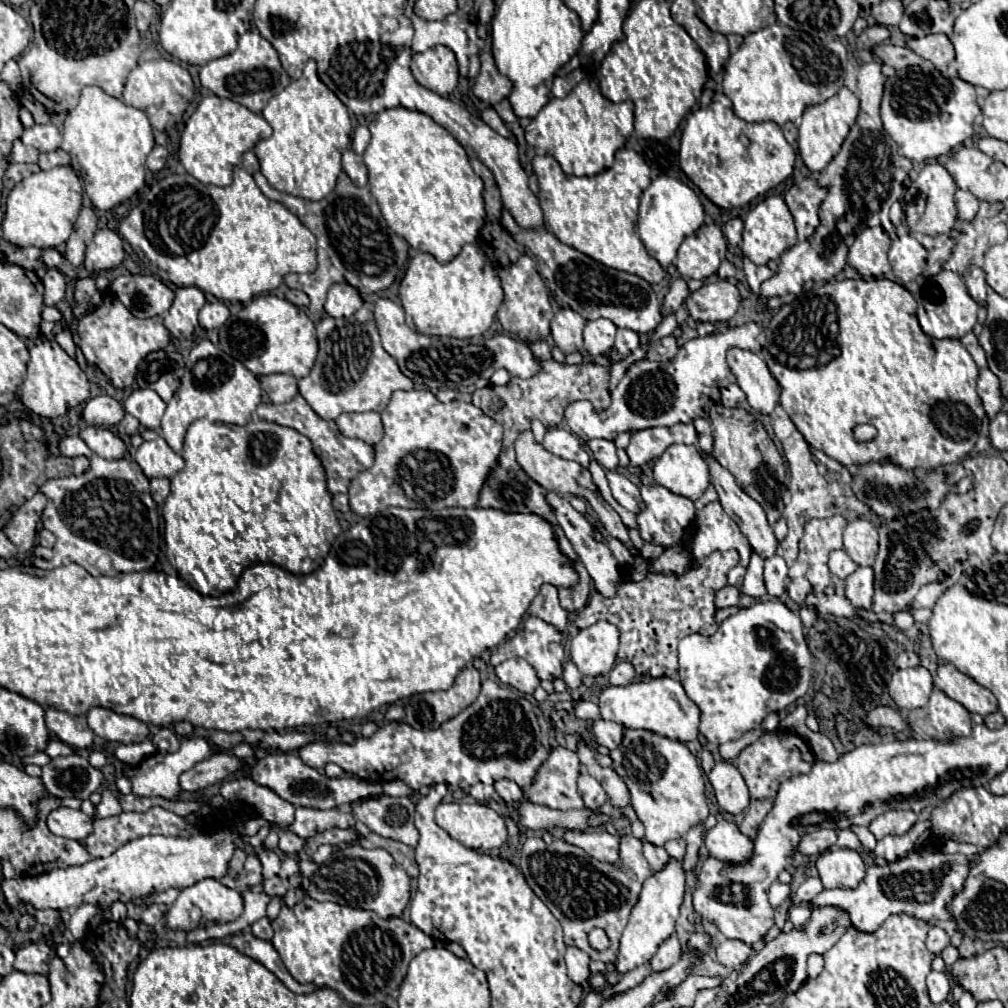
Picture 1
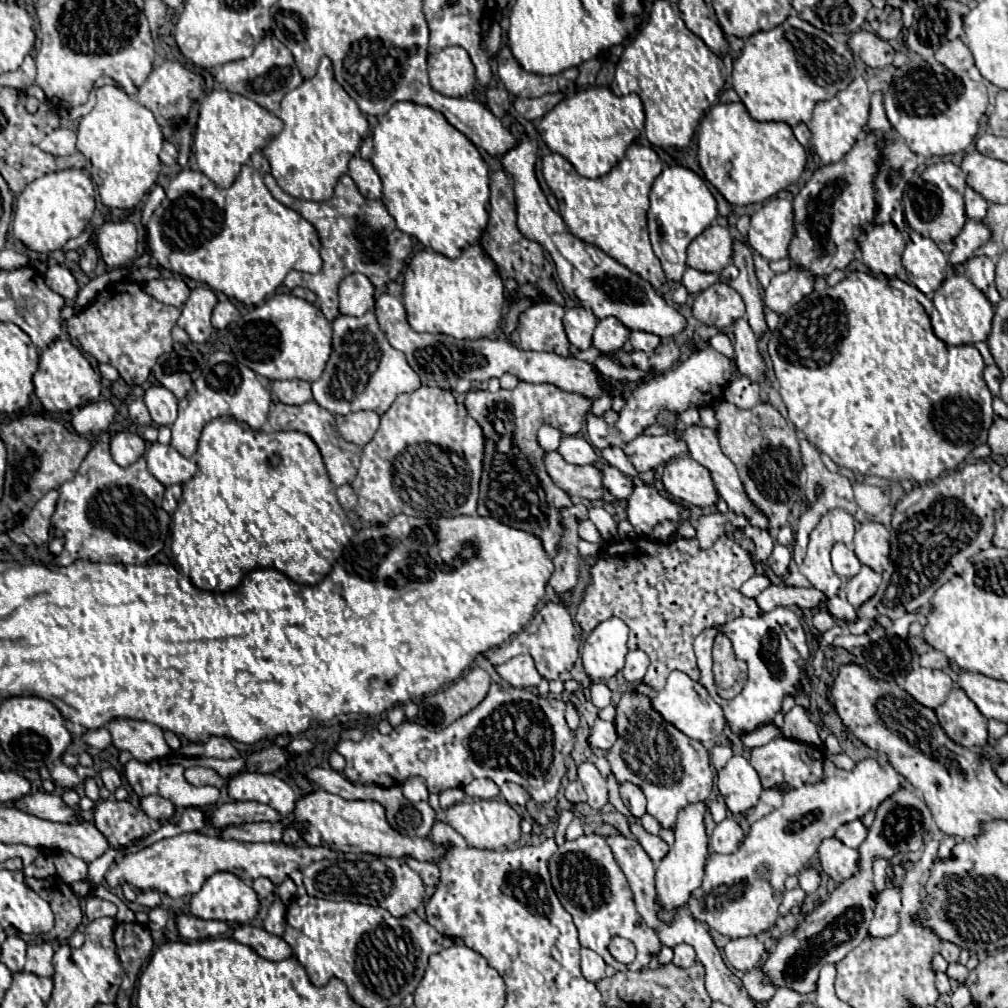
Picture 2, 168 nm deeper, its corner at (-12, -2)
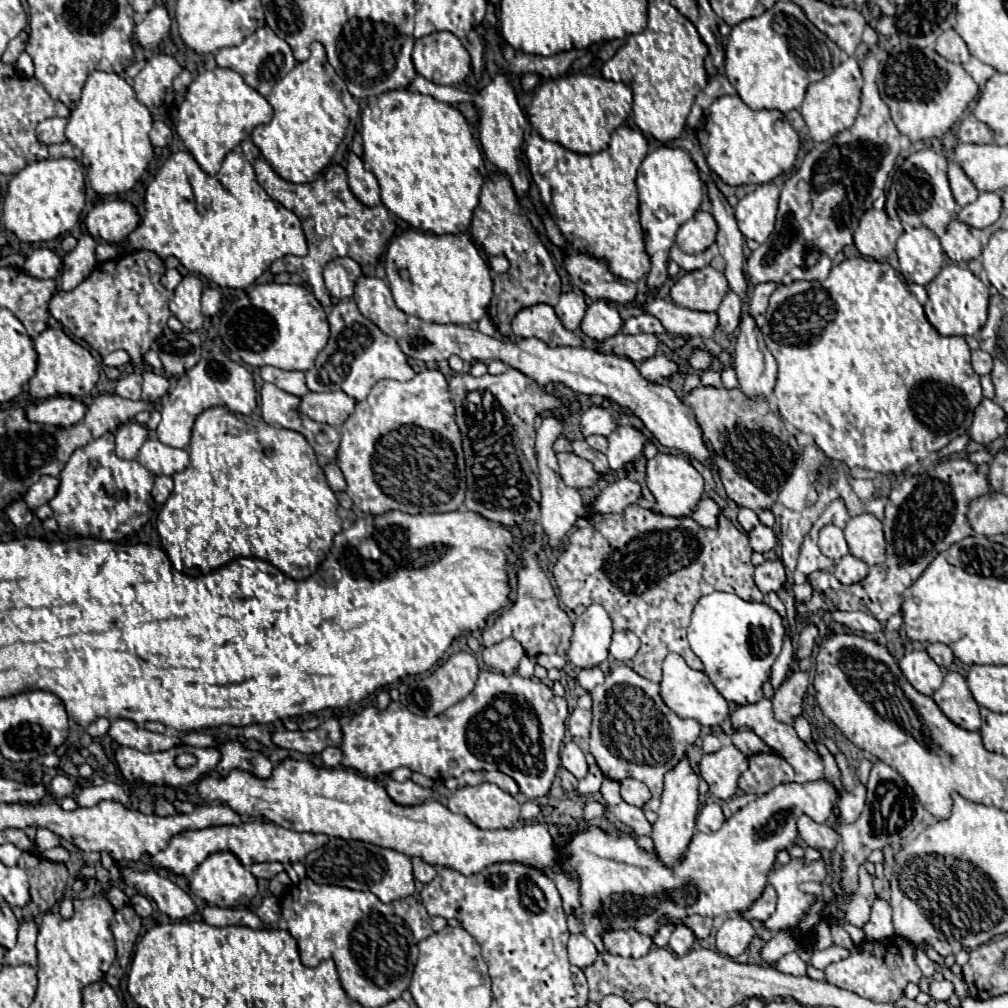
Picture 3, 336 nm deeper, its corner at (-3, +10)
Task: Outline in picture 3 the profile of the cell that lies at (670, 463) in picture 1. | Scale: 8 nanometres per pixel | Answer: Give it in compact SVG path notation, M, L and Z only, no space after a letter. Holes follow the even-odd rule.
M657 453L653 459L647 461L647 487L655 497L655 513L671 515L671 517L687 517L695 511L697 503L703 495L703 477L699 471L689 463L683 455L669 455L669 453Z

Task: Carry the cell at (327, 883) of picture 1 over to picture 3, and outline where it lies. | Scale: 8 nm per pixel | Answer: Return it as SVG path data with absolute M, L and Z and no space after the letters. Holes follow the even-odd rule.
M333 837L329 839L327 845L323 845L317 851L311 851L305 857L305 867L307 867L307 875L317 883L341 885L341 887L349 887L357 891L371 891L383 903L409 897L415 891L413 867L407 855L393 849L383 849L371 843L363 843L363 841L345 841L345 839Z

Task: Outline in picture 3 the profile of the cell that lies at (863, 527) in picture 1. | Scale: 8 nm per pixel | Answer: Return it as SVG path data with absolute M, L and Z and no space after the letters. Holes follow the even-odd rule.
M875 515L853 517L845 527L845 539L851 555L867 565L881 565L885 561L883 525Z

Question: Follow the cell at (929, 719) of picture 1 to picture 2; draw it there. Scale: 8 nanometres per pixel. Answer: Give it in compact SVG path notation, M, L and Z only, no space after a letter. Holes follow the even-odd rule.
M952 689L948 699L936 709L944 733L966 749L976 749L988 741L988 719L968 699L962 689Z

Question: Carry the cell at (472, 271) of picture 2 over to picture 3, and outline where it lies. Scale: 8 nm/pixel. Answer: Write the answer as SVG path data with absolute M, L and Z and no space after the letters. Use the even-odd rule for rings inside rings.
M415 229L403 231L389 243L389 249L385 255L385 275L391 287L395 305L407 315L419 317L423 321L433 321L433 323L455 323L455 325L475 323L483 315L487 315L487 305L493 295L491 269L487 265L487 259L483 259L483 253L473 245L469 235L465 233L433 235L433 233L423 233Z

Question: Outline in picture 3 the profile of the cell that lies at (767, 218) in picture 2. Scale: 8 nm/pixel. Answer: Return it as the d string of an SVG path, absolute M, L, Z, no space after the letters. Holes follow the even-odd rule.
M773 183L757 185L753 193L739 199L735 207L735 219L741 233L747 239L763 243L771 235L775 225L777 201L779 201L779 187Z

